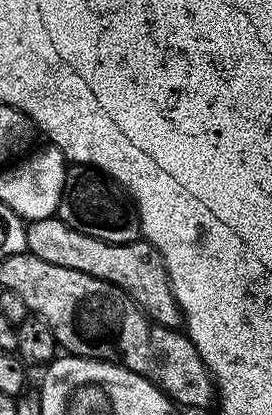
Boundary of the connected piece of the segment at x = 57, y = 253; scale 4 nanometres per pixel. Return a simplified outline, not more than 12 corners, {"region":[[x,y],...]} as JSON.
{"region":[[55,215],[25,226],[39,259],[117,285],[160,325],[182,324],[167,267],[142,239],[103,243]]}

